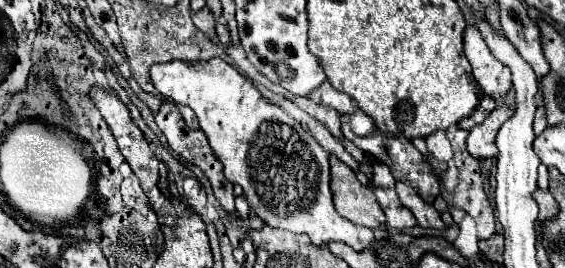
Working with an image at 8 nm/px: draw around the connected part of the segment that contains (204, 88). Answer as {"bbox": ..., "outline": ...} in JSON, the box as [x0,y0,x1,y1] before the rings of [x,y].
{"bbox":[151,57,373,251],"outline":[[[213,57],[209,61],[181,61],[153,65],[151,79],[163,97],[191,107],[209,145],[225,167],[225,177],[243,187],[253,211],[269,225],[291,233],[305,233],[313,245],[343,241],[355,251],[373,241],[373,231],[341,217],[333,205],[329,155],[283,109],[267,101],[259,89],[233,65]]]}

